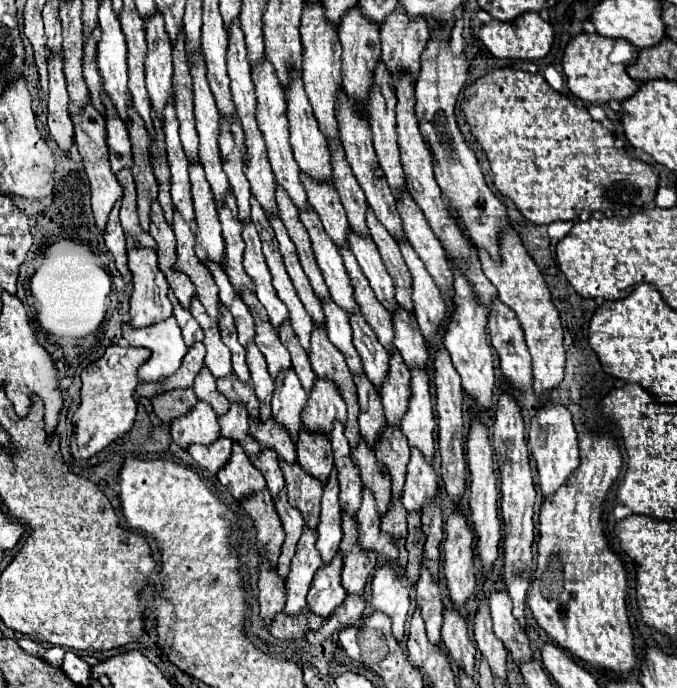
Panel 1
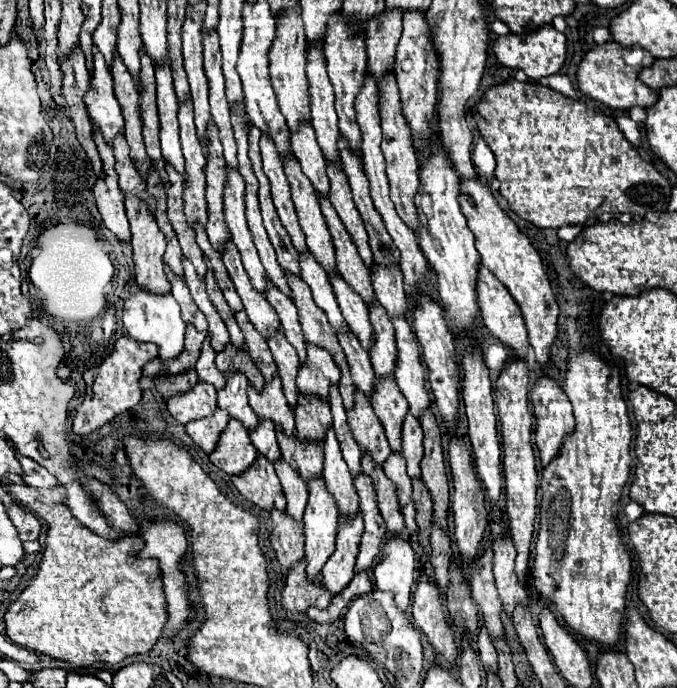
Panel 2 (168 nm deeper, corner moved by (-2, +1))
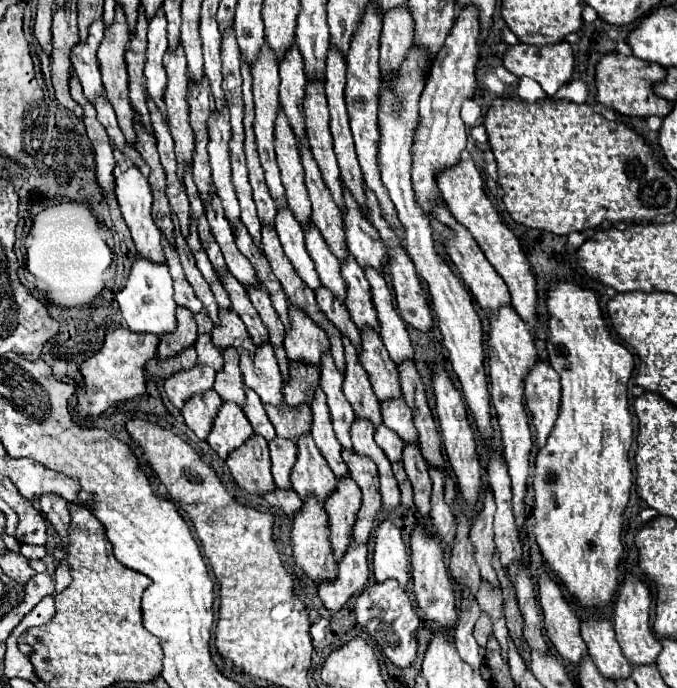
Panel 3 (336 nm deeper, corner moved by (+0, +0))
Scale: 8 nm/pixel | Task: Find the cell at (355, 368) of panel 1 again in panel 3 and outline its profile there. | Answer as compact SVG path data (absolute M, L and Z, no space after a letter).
M289 206L281 208L277 212L277 220L275 220L275 230L279 234L281 246L285 256L289 258L289 262L293 264L293 268L297 270L299 278L317 292L317 288L321 286L319 278L317 278L317 270L313 266L313 260L309 258L309 252L305 250L305 232L303 228L297 224L297 220L293 218Z

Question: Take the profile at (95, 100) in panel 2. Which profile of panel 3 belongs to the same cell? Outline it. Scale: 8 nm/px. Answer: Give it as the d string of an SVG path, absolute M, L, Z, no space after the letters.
M95 20L89 28L87 42L79 42L71 54L73 74L79 78L83 86L83 94L91 104L95 104L97 98L105 92L101 82L101 70L97 66L97 46L101 44L103 30L105 30L103 22Z

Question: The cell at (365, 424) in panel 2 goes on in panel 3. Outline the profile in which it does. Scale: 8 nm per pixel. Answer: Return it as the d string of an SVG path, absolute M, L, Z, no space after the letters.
M343 338L343 346L345 346L345 362L347 362L343 394L349 400L349 404L353 406L355 416L373 422L373 428L377 428L377 426L381 426L381 406L371 390L367 372L359 364L357 352L347 338Z

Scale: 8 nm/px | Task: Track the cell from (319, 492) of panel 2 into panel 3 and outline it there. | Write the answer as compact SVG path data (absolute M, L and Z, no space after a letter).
M303 436L297 442L297 462L293 466L291 478L293 490L297 490L303 502L315 498L317 502L321 502L321 506L337 486L335 474L327 466L311 436Z

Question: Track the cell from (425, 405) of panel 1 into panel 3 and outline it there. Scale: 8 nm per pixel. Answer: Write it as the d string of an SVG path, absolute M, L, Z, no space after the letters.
M367 268L365 276L371 284L371 296L373 296L373 304L381 322L381 340L389 352L389 356L393 358L393 362L399 366L403 360L411 360L413 358L413 346L409 340L409 332L405 328L405 322L401 320L401 316L397 314L395 306L393 306L393 296L387 288L385 278L381 278L379 272Z

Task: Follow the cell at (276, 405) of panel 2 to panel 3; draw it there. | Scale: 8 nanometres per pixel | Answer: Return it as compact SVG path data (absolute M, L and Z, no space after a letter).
M269 344L261 346L255 358L251 358L249 352L241 352L241 372L245 386L255 390L261 402L273 404L277 408L283 406L283 380Z

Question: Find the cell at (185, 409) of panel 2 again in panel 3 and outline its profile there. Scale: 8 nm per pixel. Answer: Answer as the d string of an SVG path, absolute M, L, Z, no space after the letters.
M195 366L193 370L173 374L173 378L165 380L165 392L171 404L177 410L183 410L185 402L197 394L205 394L213 388L215 370L211 366Z

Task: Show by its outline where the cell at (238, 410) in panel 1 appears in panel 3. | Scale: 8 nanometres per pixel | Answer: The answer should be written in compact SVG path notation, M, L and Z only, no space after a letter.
M229 348L223 352L225 364L223 370L217 372L213 390L221 396L223 402L235 402L237 406L243 406L245 402L245 384L239 370L239 352L235 348Z

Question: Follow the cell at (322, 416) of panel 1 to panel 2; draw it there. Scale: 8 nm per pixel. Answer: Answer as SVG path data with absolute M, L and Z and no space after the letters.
M307 343L307 359L299 367L297 387L305 395L327 397L329 385L339 383L339 369L327 349Z

